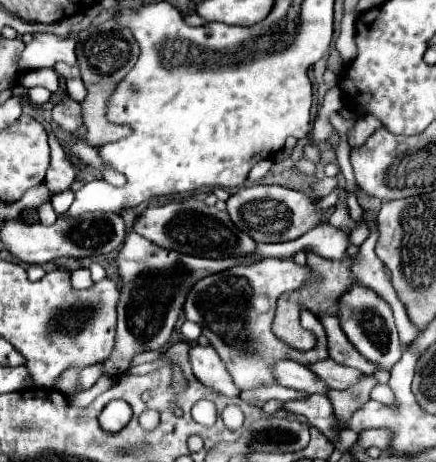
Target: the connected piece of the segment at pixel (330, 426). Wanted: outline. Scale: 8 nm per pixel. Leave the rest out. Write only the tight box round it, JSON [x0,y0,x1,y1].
[284,395,341,439]

